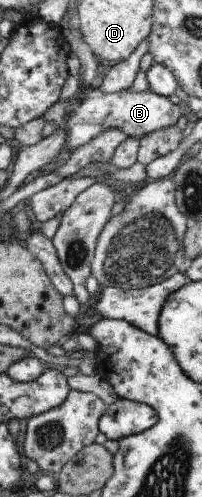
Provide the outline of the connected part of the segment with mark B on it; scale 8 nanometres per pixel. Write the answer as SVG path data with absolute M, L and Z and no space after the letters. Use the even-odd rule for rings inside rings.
M101 87L81 88L79 91L66 100L59 100L44 115L46 121L55 123L58 127L65 127L66 137L64 141L64 151L71 156L80 147L87 145L104 131L110 129L121 130L131 138L139 140L153 132L173 127L179 119L184 105L175 104L171 99L155 93L151 89L142 92L124 89L119 93L105 93ZM73 101L78 101L78 105L71 110Z

